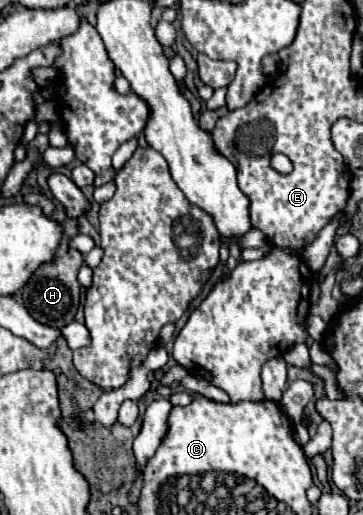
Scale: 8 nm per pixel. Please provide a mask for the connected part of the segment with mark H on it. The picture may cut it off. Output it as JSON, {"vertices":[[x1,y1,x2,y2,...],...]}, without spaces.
{"vertices":[[70,249,64,257,56,257,56,261,46,263,34,271,34,275,30,277,30,281,26,283,26,287,22,291,22,299,24,299,24,307,36,321,40,321,42,325,48,325,52,329,62,329,64,325,74,321,74,315,80,305,80,297,82,297,80,283,76,277,82,263,84,263,84,259,80,255,80,251]]}

